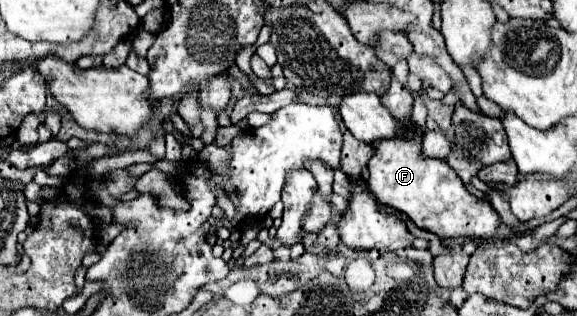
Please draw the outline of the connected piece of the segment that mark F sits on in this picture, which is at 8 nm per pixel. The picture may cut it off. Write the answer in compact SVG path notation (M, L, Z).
M409 128L403 130L395 142L379 142L379 146L373 146L375 156L369 162L367 180L371 194L381 204L405 214L417 228L437 234L439 238L491 238L501 224L495 208L471 196L445 160L423 158L419 154L419 142L421 138L415 138L415 128Z

